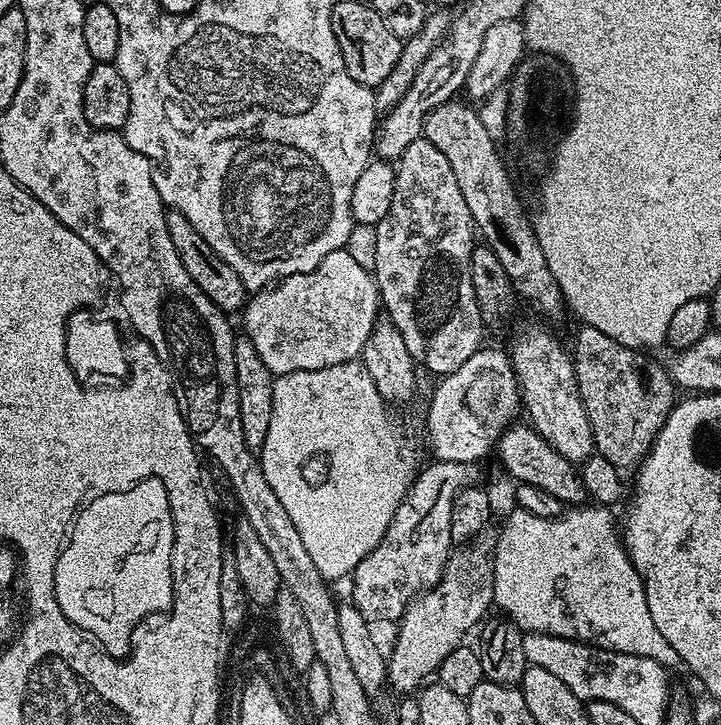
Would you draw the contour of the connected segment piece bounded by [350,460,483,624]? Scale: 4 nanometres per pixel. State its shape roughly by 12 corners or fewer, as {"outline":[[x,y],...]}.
{"outline":[[477,462],[417,473],[382,542],[351,577],[371,624],[399,621],[440,581],[453,500]]}

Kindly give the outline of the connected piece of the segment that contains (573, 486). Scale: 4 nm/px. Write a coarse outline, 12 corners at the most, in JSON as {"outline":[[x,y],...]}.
{"outline":[[527,423],[495,445],[513,481],[542,486],[565,506],[588,492],[577,465]]}

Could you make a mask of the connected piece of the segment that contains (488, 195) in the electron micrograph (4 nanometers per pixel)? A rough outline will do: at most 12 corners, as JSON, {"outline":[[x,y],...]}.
{"outline":[[453,98],[423,139],[517,297],[566,312],[512,176],[475,107]]}

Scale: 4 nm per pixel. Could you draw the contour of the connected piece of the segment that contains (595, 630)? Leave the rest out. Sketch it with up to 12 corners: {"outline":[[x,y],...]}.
{"outline":[[516,508],[494,604],[524,632],[684,668],[613,509]]}

